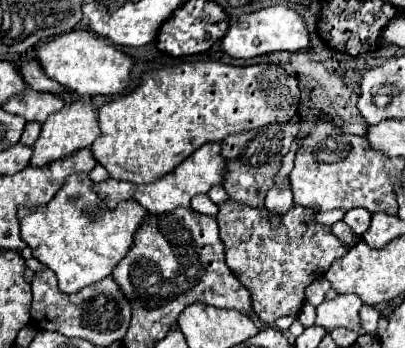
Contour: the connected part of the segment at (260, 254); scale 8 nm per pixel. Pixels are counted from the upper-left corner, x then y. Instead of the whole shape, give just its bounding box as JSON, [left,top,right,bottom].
[217,200,347,324]

